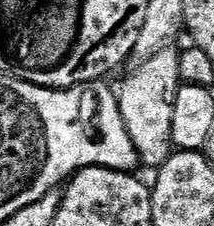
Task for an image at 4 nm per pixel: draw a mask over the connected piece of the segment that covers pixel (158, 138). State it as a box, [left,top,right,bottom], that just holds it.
[117,52,181,168]

